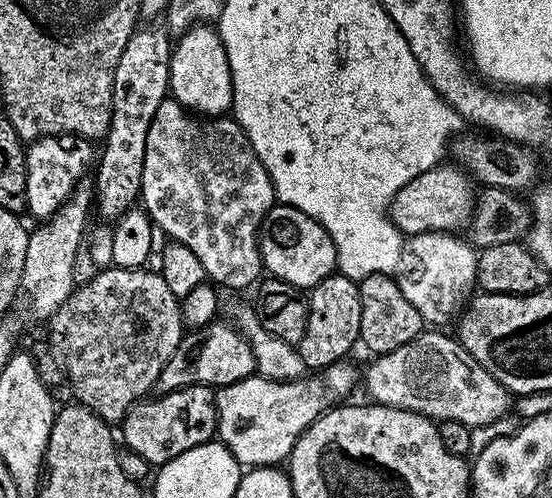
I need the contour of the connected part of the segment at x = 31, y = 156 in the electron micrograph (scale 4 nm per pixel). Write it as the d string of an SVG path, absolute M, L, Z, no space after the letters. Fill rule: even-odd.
M56 134L49 138L39 138L26 147L27 156L27 193L26 213L32 214L35 220L52 218L65 204L67 197L75 190L75 185L84 181L87 165L92 165L92 143L75 134Z

